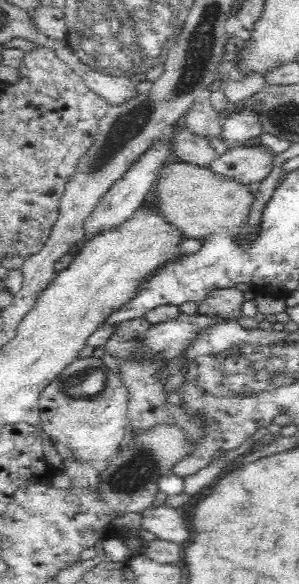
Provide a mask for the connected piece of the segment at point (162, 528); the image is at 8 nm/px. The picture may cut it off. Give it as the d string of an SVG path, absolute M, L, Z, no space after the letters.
M162 504L156 509L148 508L141 514L141 530L153 533L158 539L163 541L172 541L182 546L187 544L191 533L176 509Z

